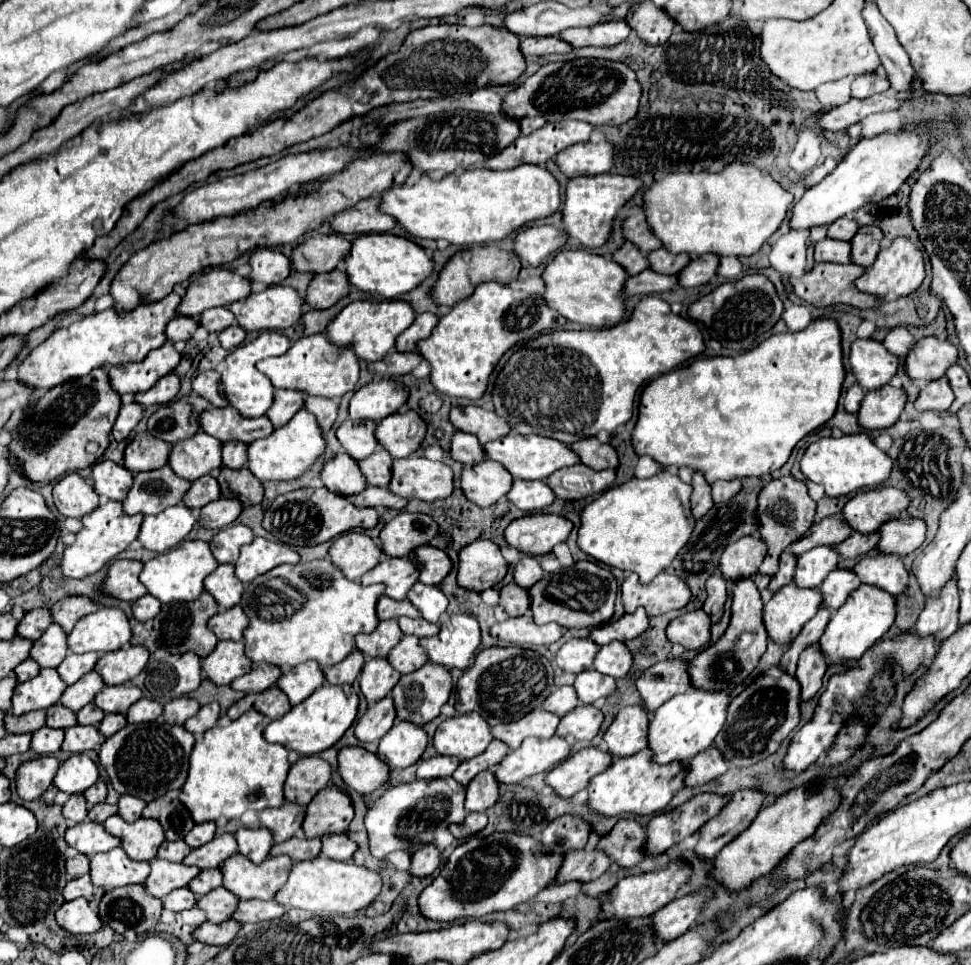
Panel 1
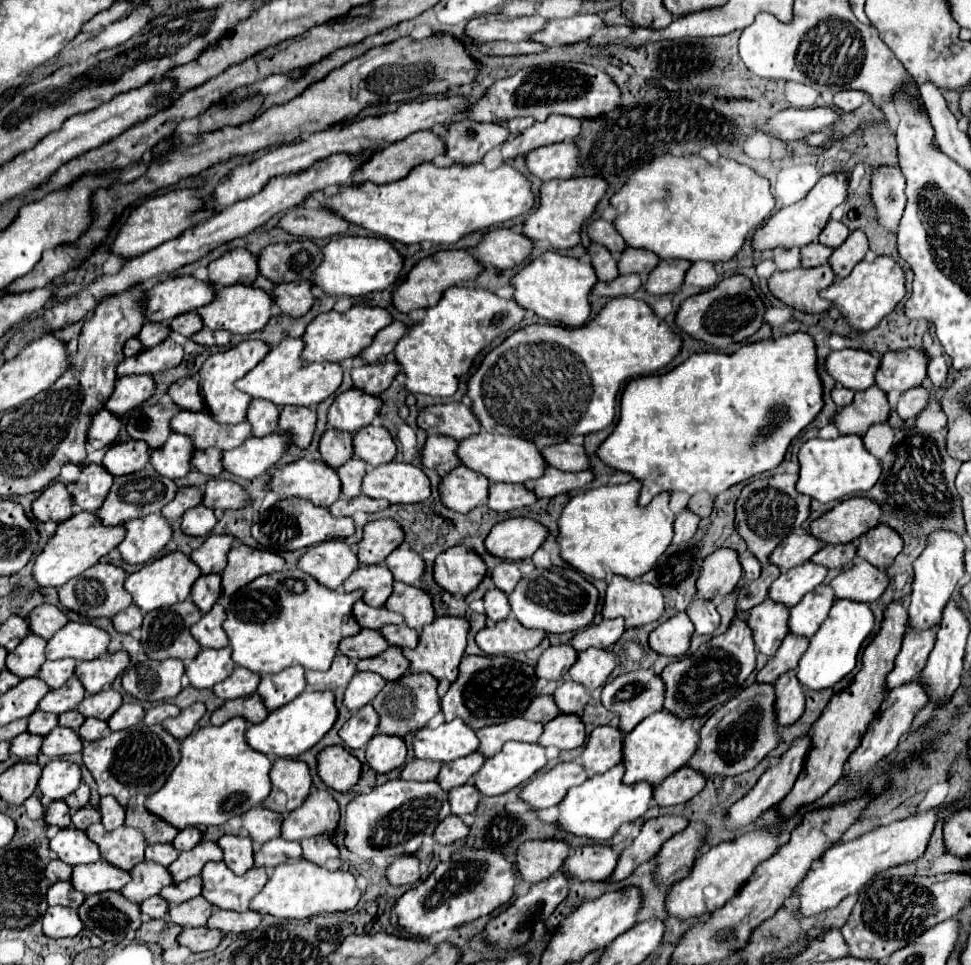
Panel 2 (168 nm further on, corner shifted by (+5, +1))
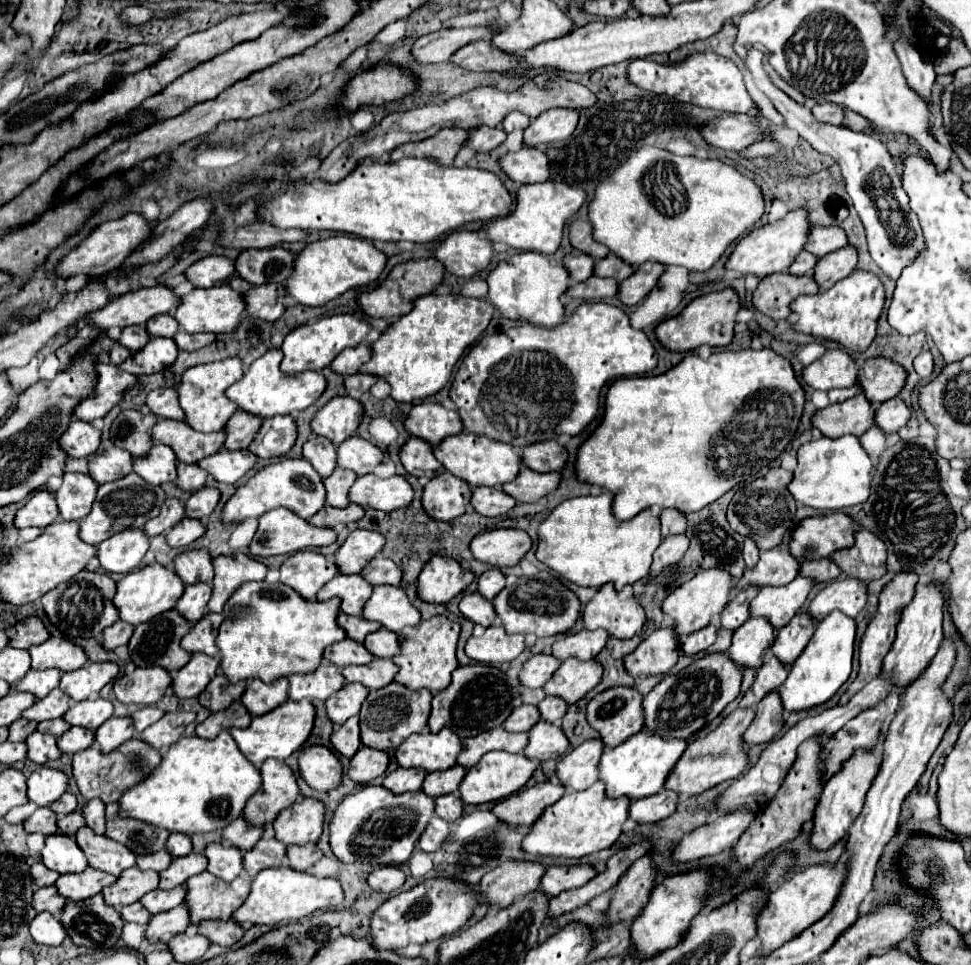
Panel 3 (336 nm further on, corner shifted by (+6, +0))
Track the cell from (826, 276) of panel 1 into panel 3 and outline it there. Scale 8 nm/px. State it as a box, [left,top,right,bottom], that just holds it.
[753,273,819,321]

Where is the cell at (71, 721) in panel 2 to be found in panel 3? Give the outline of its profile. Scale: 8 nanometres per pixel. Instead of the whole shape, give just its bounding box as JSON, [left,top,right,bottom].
[37,719,71,737]

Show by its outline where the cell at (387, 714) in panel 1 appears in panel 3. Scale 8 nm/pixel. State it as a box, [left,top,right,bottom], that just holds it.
[331,717,361,757]

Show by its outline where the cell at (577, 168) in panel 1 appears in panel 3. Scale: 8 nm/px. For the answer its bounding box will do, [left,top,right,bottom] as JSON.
[499,147,549,185]

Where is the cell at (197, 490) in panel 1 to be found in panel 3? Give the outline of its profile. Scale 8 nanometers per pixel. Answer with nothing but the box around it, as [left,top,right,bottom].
[145,499,185,537]

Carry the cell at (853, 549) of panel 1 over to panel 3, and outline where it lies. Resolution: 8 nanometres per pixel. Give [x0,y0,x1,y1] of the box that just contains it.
[799,559,841,583]

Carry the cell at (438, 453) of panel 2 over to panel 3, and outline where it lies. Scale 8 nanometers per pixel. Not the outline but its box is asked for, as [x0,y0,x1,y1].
[399,437,443,479]

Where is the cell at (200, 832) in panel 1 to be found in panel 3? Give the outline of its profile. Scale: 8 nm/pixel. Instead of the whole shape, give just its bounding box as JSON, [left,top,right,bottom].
[167,833,191,857]

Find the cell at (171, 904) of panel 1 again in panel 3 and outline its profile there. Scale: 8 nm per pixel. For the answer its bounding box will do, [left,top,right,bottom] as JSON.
[119,903,149,925]

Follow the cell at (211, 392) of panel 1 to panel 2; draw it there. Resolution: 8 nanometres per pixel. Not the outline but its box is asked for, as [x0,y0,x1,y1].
[168,378,206,412]

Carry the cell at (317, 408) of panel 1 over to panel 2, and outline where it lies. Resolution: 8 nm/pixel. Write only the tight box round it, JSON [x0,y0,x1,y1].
[280,408,316,448]

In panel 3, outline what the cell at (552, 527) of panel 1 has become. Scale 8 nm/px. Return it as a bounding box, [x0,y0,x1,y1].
[469,529,531,569]

